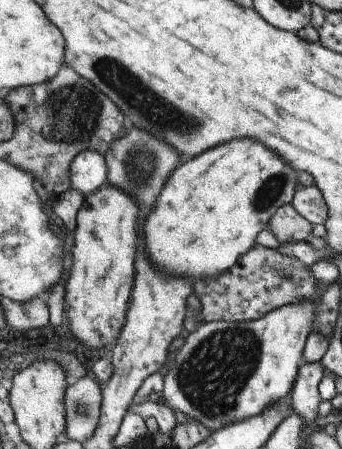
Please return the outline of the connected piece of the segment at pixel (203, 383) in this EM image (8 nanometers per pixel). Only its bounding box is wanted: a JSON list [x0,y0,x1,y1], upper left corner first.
[160,300,316,433]

